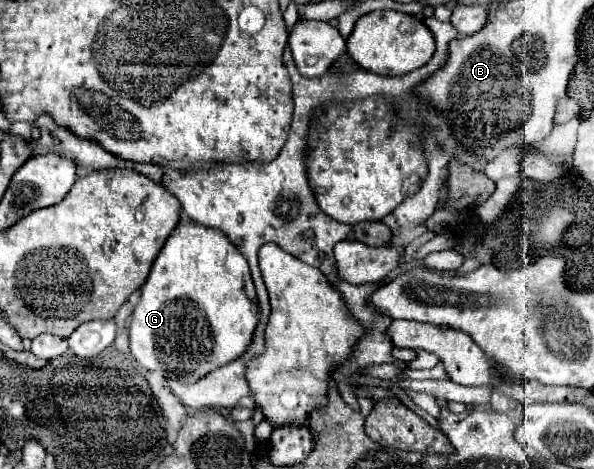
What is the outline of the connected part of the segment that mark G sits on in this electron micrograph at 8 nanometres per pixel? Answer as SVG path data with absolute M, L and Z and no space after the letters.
M180 220L160 250L148 280L140 288L142 296L130 318L130 348L136 362L146 370L160 370L180 382L196 382L218 366L236 360L246 352L260 318L254 282L248 260L224 236L224 232L192 220Z

